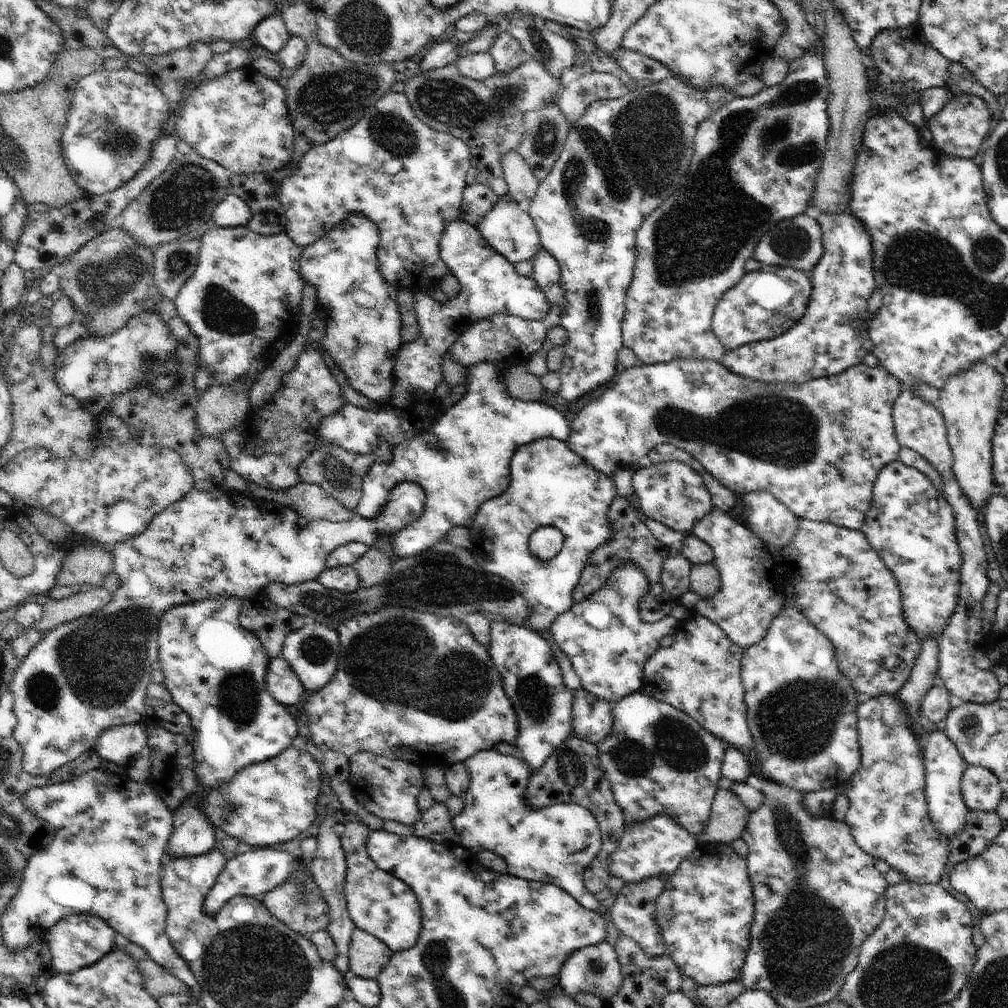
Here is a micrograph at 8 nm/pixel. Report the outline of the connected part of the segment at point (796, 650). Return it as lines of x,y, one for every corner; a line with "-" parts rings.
786,597
784,600
784,608
782,612
772,620
770,628
766,636
758,644
752,644
750,648
742,650
742,684
744,685
745,696
744,702
747,706
748,728
754,746
756,746
756,758
760,762
760,772
770,778
772,782
780,782
786,784
788,788
794,788
796,792
813,793
824,789
837,789
838,786
848,781
848,778
860,768
861,750
858,740
858,701
856,700
857,690
840,670
838,670
838,660
836,658
836,648
832,646
824,632
820,628
816,628
812,622
808,620
808,616
804,614
801,608
792,606
790,600

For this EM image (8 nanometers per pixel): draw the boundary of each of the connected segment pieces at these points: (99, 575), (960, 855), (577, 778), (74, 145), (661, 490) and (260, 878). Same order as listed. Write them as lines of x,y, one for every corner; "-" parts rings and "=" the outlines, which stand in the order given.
87,540
85,544
74,544
64,558
56,586
102,587
104,578
113,571
112,556
104,548
90,546
=
969,810
966,816
964,830
950,839
950,858
943,870
940,886
956,897
960,902
968,902
969,898
963,892
958,892
952,888
949,878
952,871
961,862
970,860
986,852
990,844
998,838
1002,832
1004,820
1000,818
996,811
982,812
=
568,736
559,747
552,750
552,754
542,764
542,768
533,773
532,778
528,781
528,788
526,788
524,796
526,796
528,808
532,808
532,810
540,810
540,808
560,803
574,803
587,808
592,816
595,816
599,823
602,846
596,858
592,860
592,864
589,864
584,872
584,886
593,895
601,893
612,878
610,858
622,840
624,816
612,796
610,783
604,778
604,770
600,768
598,746
584,742
576,736
=
131,69
93,72
76,85
61,147
66,168
86,193
106,194
124,186
150,160
172,105
151,76
=
682,461
652,462
650,466
638,468
634,472
632,484
640,500
640,510
652,520
658,520
681,533
690,533
698,520
715,509
702,476
=
261,847
258,850
236,852
228,855
227,863
222,868
222,872
216,878
216,882
208,891
204,899
204,914
214,916
220,908
224,908
231,898
236,895
260,898
268,890
280,886
288,876
292,874
292,868
299,864
299,856
288,851
272,850
272,848

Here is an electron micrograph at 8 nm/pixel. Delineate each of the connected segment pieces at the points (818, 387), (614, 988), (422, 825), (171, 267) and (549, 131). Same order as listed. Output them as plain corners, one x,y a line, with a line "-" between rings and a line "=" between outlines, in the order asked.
674,359
672,362
653,364
652,366
641,364
626,369
616,377
611,388
607,388
600,398
592,400
577,413
571,423
570,438
567,440
568,448
574,450
586,464
590,464
594,470
614,478
620,468
628,467
628,464
636,462
638,458
646,456
654,446
658,444
674,444
686,452
690,452
722,486
732,490
735,495
748,494
749,492
770,492
780,502
783,502
801,520
808,519
824,523
832,523
850,530
860,530
860,526
866,518
868,508
872,502
873,488
880,470
891,462
899,460
899,452
902,450
896,436
892,410
894,403
903,388
901,382
884,366
868,367
859,364
850,367
846,372
837,375
809,380
802,384
790,384
783,382
762,382
751,378
738,376
724,368
720,361
715,360
682,360
=
600,942
596,946
587,946
573,952
564,962
558,974
561,990
566,995
576,996
580,993
586,994
605,994
608,1000
612,1000
622,984
621,964
614,947
608,942
=
435,802
422,813
422,818
412,825
412,836
427,837
434,832
446,836
450,840
448,842
459,843
459,836
452,826
452,818
444,802
=
201,239
169,242
154,253
154,284
161,296
174,300
198,264
=
529,58
520,64
514,72
508,76
504,74
493,74
486,80
475,81
458,72
455,63
451,63
444,68
432,70
432,72
423,72
405,82
404,93
407,94
410,106
414,114
430,128
434,130
450,133
456,136
468,146
470,150
470,170
466,175
467,186
473,184
484,184
491,188
499,197
506,197
509,194
509,188
504,176
501,165
504,154
512,150
518,150
518,154
526,160
526,164
532,168
536,178
540,183
551,173
556,160
558,160
565,140
572,124
568,118
558,108
559,96
563,89
560,78
552,76
538,60

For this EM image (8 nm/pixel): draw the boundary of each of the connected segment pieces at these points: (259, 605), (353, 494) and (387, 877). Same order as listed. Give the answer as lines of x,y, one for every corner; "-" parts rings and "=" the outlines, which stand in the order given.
257,594
253,599
242,599
242,604
240,624
260,640
268,658
281,656
288,633
310,622
307,616
276,606
263,594
=
380,442
378,448
368,454
354,454
336,444
321,444
300,462
298,480
300,483
320,486
331,497
336,498
340,504
344,504
348,510
356,510
362,496
362,480
368,474
368,468
378,460
388,460
390,450
391,446
388,442
=
341,822
339,833
345,854
344,894
347,908
356,928
382,940
393,953
412,948
422,926
422,908
414,891
403,880
382,871
368,856
370,828
360,822

